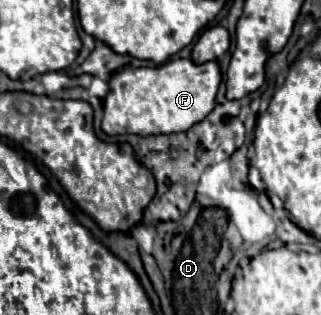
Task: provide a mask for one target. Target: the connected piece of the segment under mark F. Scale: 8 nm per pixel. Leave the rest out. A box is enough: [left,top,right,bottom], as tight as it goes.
[103,59,221,135]

